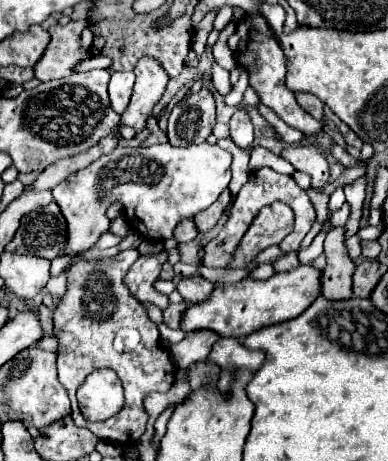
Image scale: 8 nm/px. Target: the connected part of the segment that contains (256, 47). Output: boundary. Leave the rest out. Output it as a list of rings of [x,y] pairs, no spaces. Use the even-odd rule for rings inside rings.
[[[244,17],[238,25],[236,25],[236,33],[242,35],[240,47],[236,51],[236,59],[238,65],[242,65],[248,73],[250,73],[250,85],[256,89],[256,93],[260,95],[260,101],[264,105],[268,105],[286,125],[302,131],[304,135],[318,135],[320,129],[324,129],[324,123],[316,121],[314,117],[310,117],[306,111],[300,109],[300,105],[294,99],[294,93],[288,91],[284,87],[284,75],[286,75],[286,65],[284,65],[284,53],[276,41],[276,37],[272,35],[274,31],[268,27],[264,17]],[[266,31],[266,35],[264,35]]]

